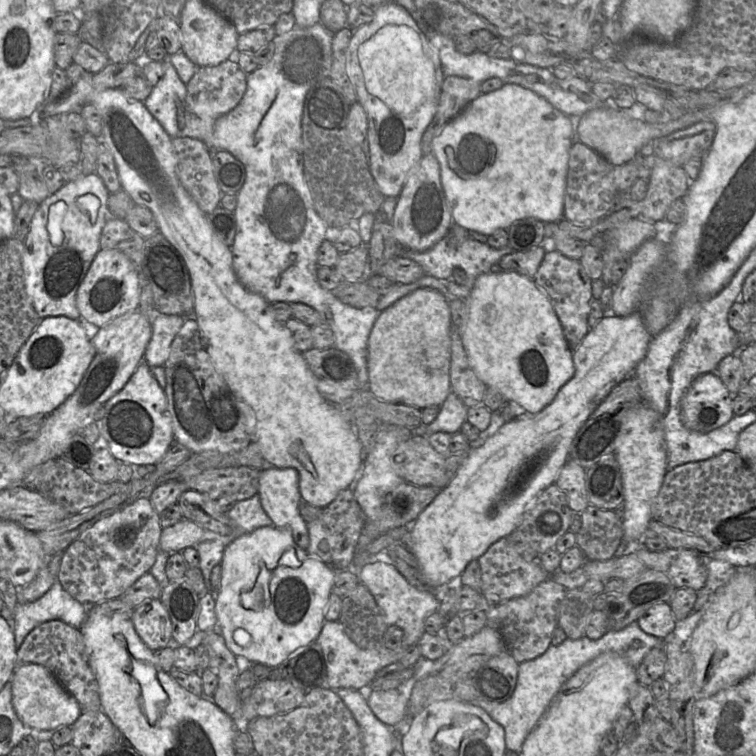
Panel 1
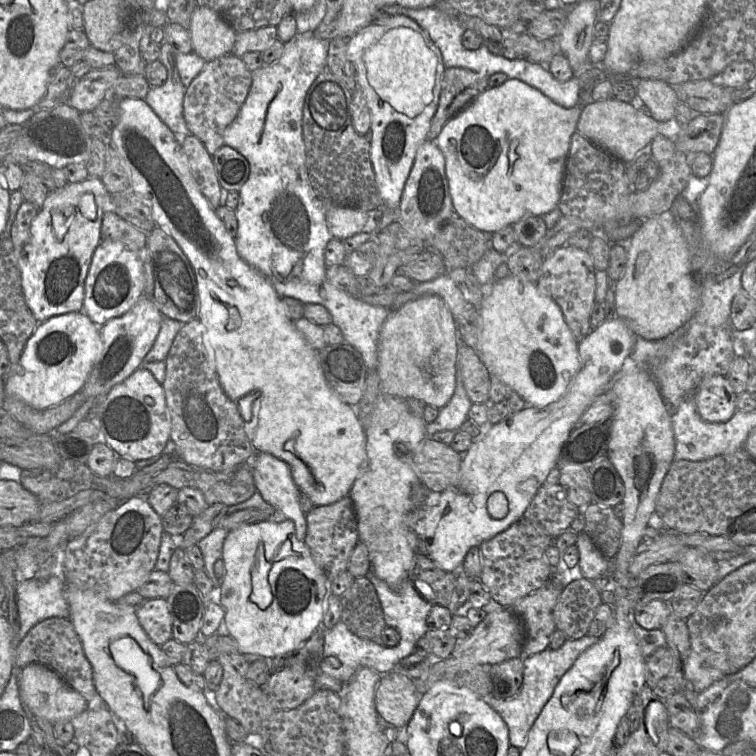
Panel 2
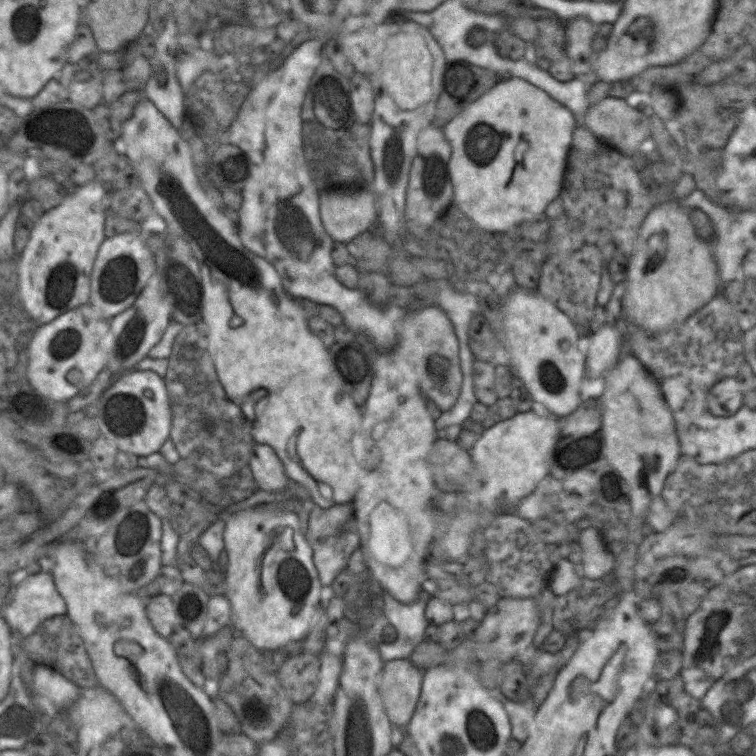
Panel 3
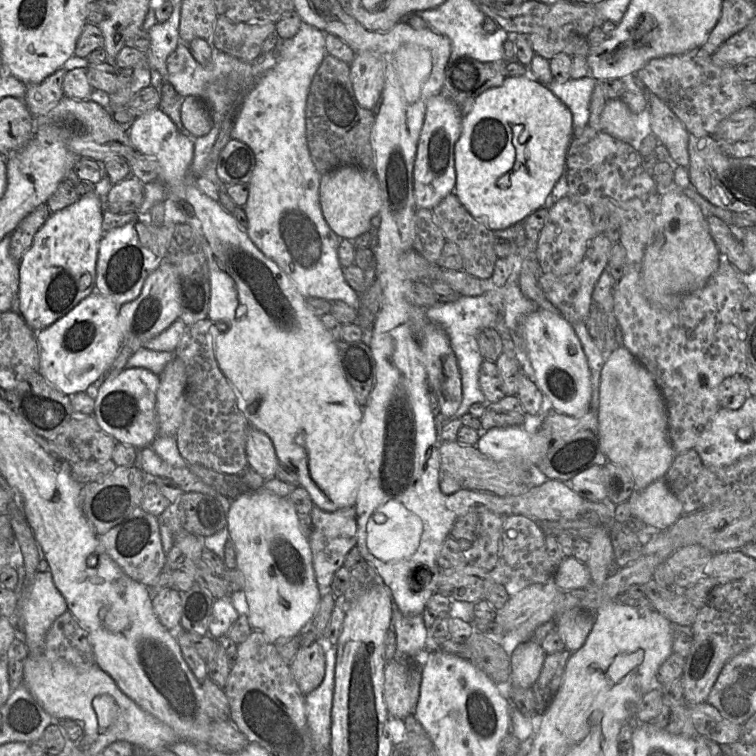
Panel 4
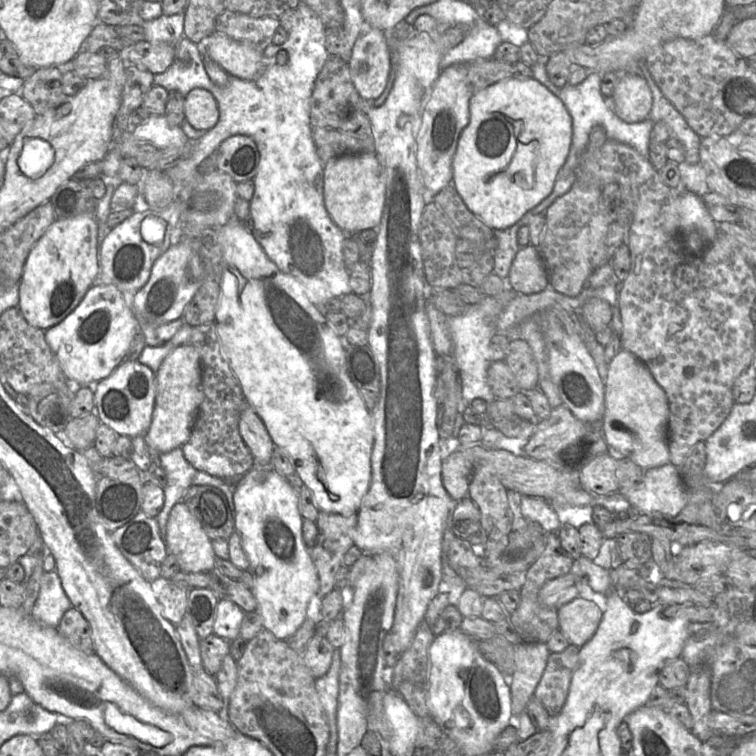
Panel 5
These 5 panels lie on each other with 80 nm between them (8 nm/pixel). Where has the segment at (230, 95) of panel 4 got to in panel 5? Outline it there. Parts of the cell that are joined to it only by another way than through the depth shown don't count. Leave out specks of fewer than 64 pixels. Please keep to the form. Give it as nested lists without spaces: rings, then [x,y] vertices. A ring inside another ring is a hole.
[[[186,37],[181,38],[175,47],[175,55],[175,61],[166,71],[154,75],[154,85],[167,91],[177,91],[183,96],[194,88],[203,88],[215,97],[215,88],[222,89],[209,78],[197,44]]]

